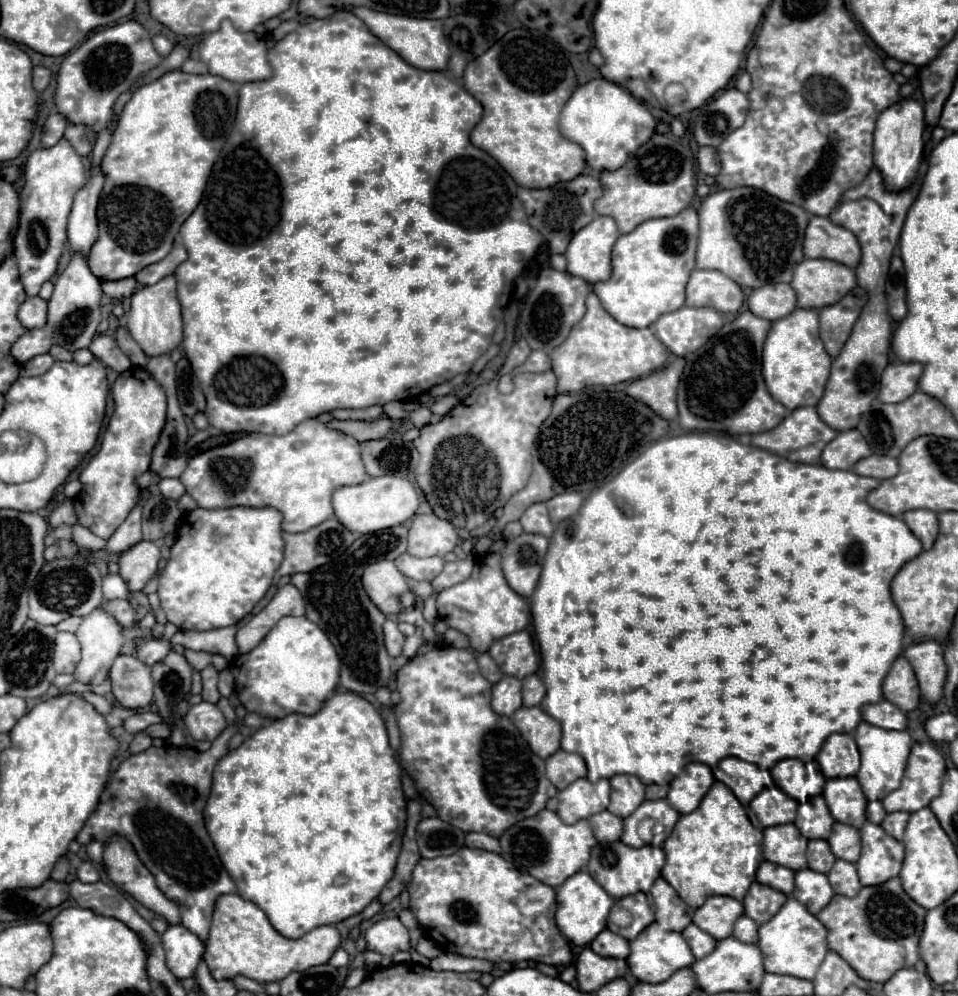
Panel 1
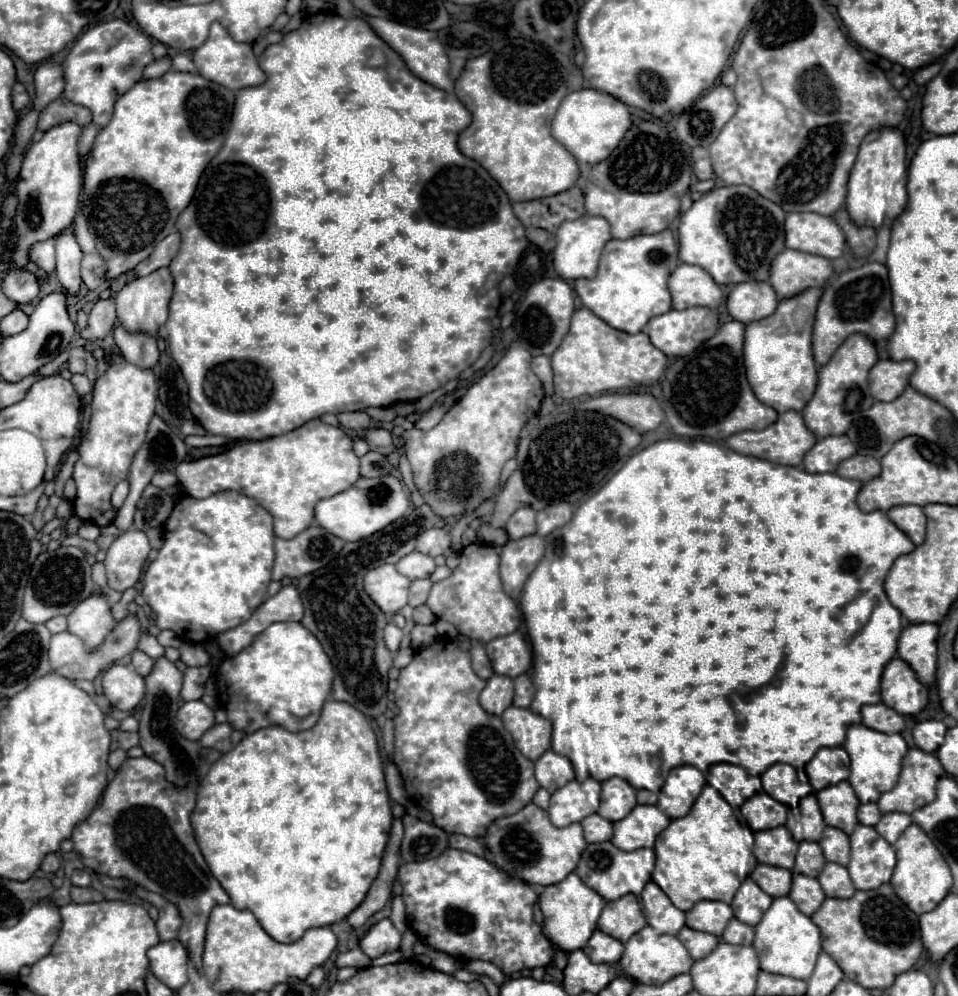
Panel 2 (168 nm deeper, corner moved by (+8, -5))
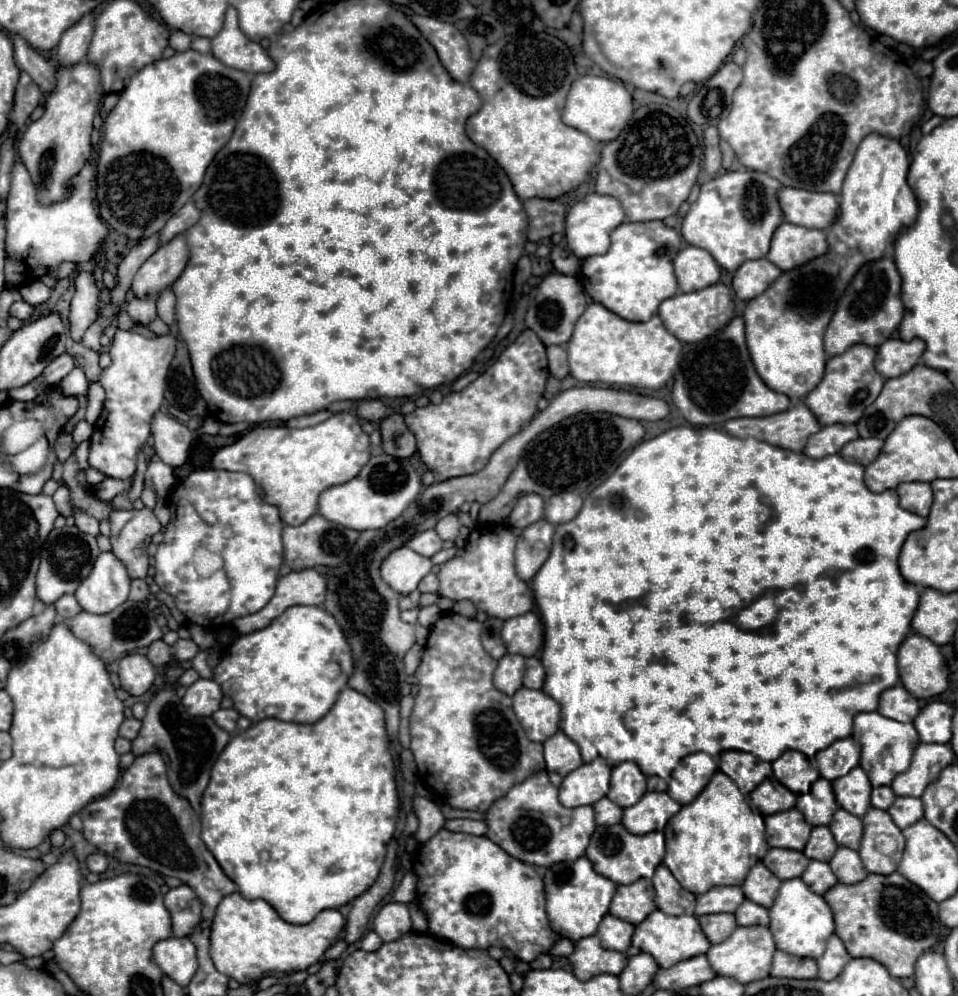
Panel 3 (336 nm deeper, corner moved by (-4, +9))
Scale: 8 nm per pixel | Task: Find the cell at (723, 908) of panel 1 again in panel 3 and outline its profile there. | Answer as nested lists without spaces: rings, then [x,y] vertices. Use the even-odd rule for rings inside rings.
[[[714,886],[706,894],[696,896],[696,916],[716,914],[716,912],[734,912],[744,902],[740,886]]]

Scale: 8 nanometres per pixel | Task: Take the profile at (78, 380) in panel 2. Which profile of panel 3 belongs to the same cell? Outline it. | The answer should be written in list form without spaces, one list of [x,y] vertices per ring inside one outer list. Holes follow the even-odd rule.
[[[92,382],[88,388],[88,408],[86,408],[86,420],[90,424],[94,424],[102,412],[102,404],[104,404],[104,390],[98,382]]]

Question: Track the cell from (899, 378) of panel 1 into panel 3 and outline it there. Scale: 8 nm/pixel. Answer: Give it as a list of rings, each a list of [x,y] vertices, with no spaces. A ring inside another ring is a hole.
[[[888,338],[882,346],[878,346],[876,350],[876,370],[884,376],[884,378],[896,378],[906,374],[912,366],[918,364],[922,352],[924,352],[926,344],[920,338],[914,338],[910,342],[904,340],[894,340]]]

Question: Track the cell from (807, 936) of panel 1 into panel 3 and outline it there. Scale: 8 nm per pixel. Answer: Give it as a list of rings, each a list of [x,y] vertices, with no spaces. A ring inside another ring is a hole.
[[[790,878],[780,884],[778,896],[770,908],[770,932],[774,934],[778,950],[816,960],[824,954],[826,940],[834,932],[832,910],[824,898],[820,894],[814,894],[800,878]]]

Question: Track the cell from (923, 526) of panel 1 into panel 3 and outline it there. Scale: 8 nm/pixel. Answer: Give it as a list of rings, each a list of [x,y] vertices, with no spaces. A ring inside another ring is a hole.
[[[904,482],[896,486],[896,494],[900,498],[900,506],[918,514],[928,516],[932,506],[932,488],[928,482]]]

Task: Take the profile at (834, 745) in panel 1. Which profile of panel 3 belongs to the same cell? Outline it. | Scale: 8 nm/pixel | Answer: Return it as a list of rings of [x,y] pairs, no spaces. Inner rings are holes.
[[[842,738],[816,754],[820,776],[836,780],[846,776],[860,762],[860,744],[854,738]]]

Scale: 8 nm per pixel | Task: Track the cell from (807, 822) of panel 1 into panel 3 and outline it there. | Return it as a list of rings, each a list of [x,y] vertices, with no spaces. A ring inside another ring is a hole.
[[[818,778],[808,794],[800,794],[796,808],[804,814],[810,826],[828,826],[832,822],[834,812],[838,810],[838,802],[832,792],[832,784],[826,778]]]

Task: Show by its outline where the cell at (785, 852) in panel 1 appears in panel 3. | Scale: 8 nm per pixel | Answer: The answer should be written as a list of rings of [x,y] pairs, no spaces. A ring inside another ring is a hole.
[[[798,808],[784,810],[782,814],[770,814],[764,818],[766,822],[766,842],[772,848],[790,848],[804,850],[812,826],[802,818]]]

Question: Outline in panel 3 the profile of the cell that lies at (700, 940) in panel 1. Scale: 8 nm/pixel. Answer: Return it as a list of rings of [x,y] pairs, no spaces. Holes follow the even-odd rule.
[[[708,914],[700,916],[700,926],[712,944],[724,942],[736,930],[734,914]]]

